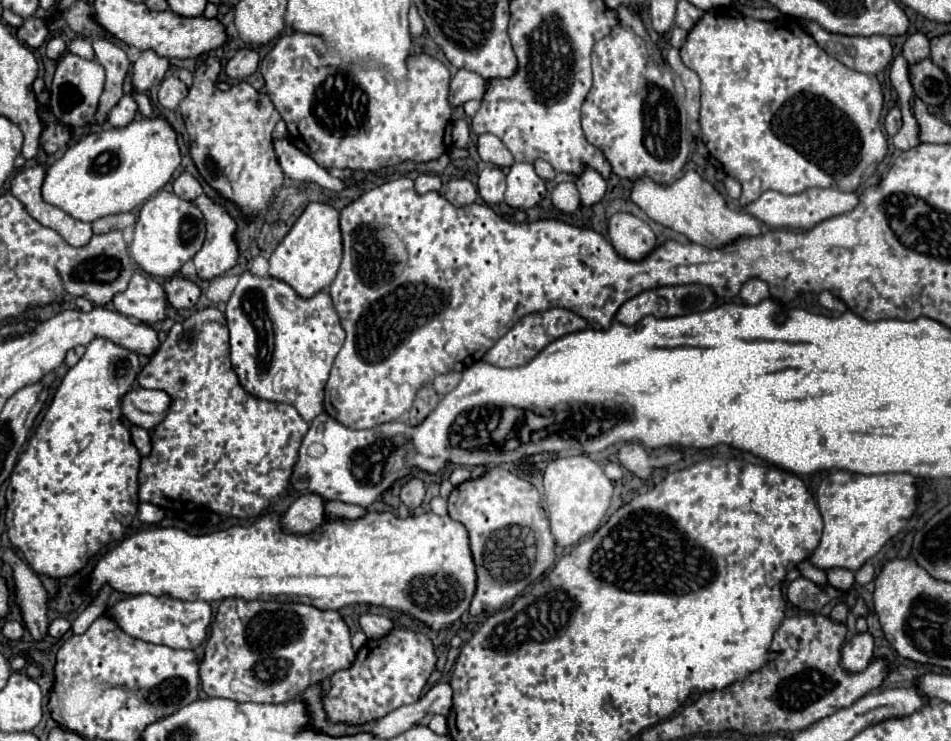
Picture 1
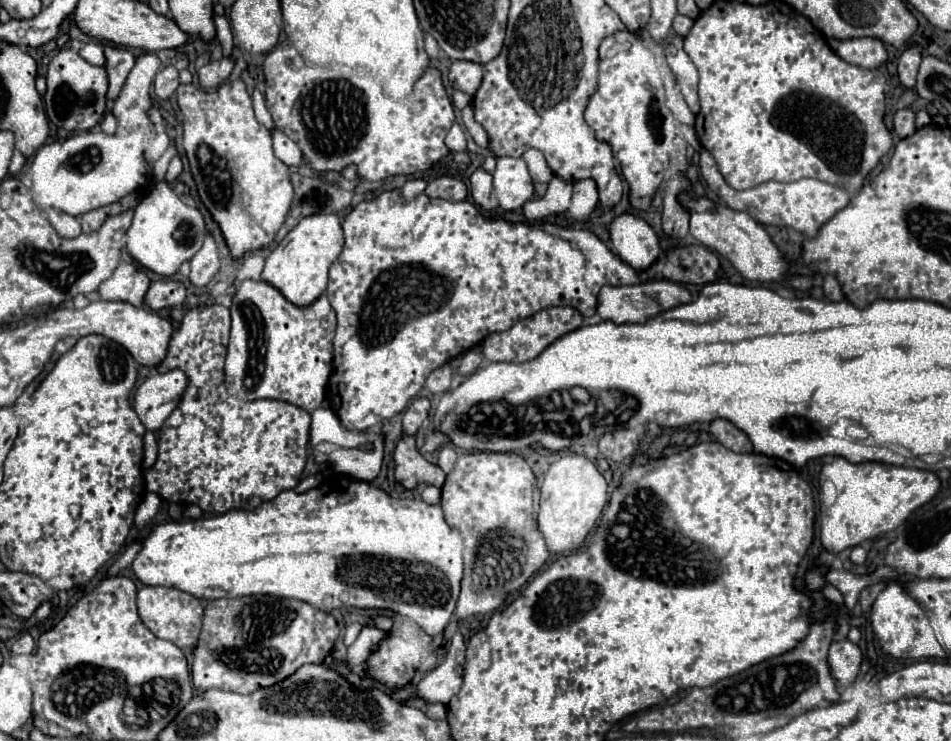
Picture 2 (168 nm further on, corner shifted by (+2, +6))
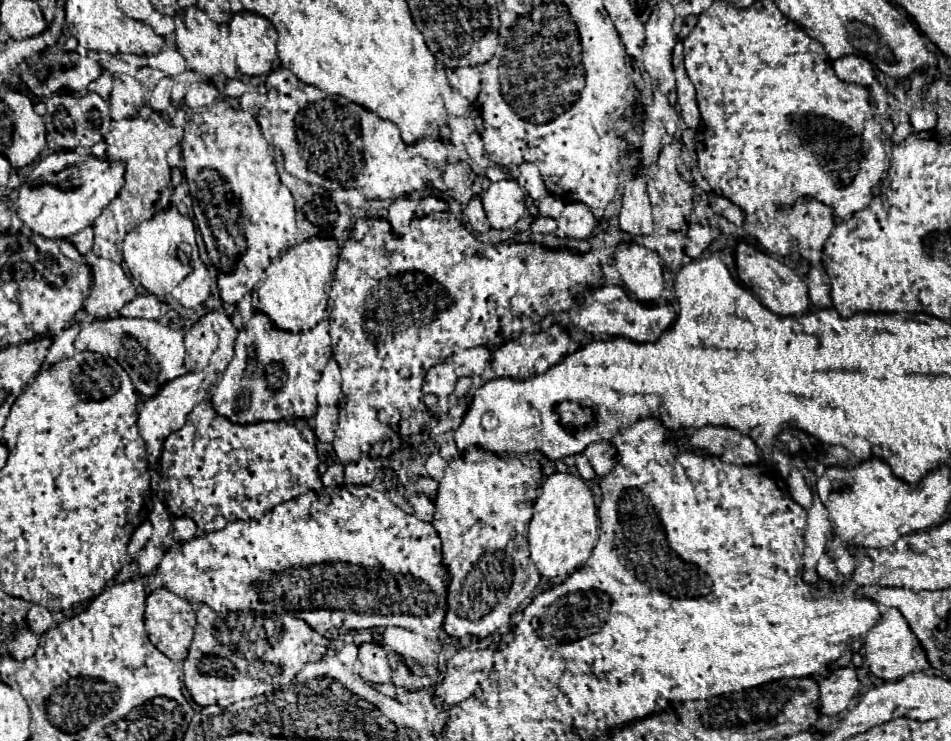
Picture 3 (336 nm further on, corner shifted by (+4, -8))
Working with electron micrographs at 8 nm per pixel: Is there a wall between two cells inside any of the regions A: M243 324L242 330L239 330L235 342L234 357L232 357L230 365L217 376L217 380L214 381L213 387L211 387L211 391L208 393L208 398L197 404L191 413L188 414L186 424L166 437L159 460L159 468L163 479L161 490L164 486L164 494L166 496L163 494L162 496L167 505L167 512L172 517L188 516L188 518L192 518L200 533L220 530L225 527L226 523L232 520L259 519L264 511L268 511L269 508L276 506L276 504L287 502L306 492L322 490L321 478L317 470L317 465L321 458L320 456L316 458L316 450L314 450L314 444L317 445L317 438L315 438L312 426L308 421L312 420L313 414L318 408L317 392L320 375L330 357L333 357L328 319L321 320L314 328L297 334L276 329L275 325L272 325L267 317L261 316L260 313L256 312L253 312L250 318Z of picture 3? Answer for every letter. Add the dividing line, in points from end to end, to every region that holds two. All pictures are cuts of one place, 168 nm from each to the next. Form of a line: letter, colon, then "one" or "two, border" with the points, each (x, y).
A: two, border (208, 398), (211, 409), (233, 423), (276, 421), (290, 417), (300, 417), (308, 420)

